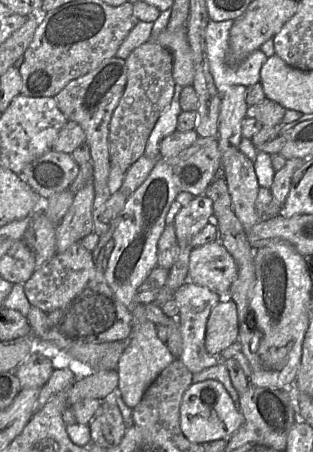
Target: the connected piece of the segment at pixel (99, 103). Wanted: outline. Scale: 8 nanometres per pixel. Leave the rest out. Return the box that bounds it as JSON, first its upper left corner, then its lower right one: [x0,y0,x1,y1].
[54,56,127,236]

